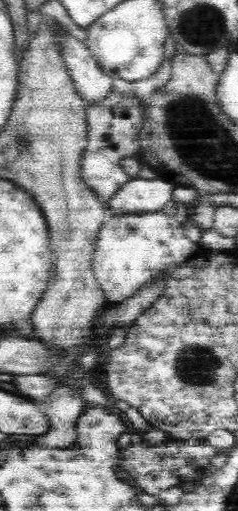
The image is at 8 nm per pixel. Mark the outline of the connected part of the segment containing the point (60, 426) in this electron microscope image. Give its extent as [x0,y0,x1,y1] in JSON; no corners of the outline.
[32,381,88,449]

